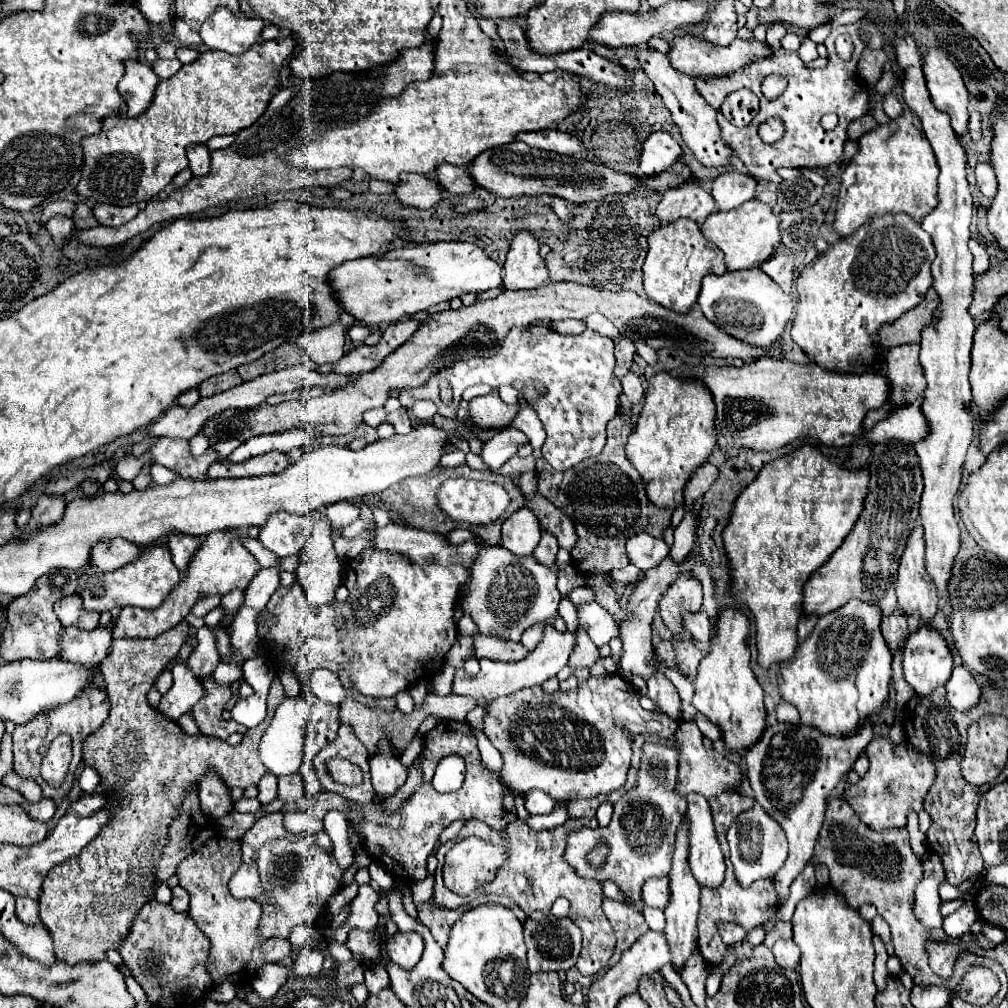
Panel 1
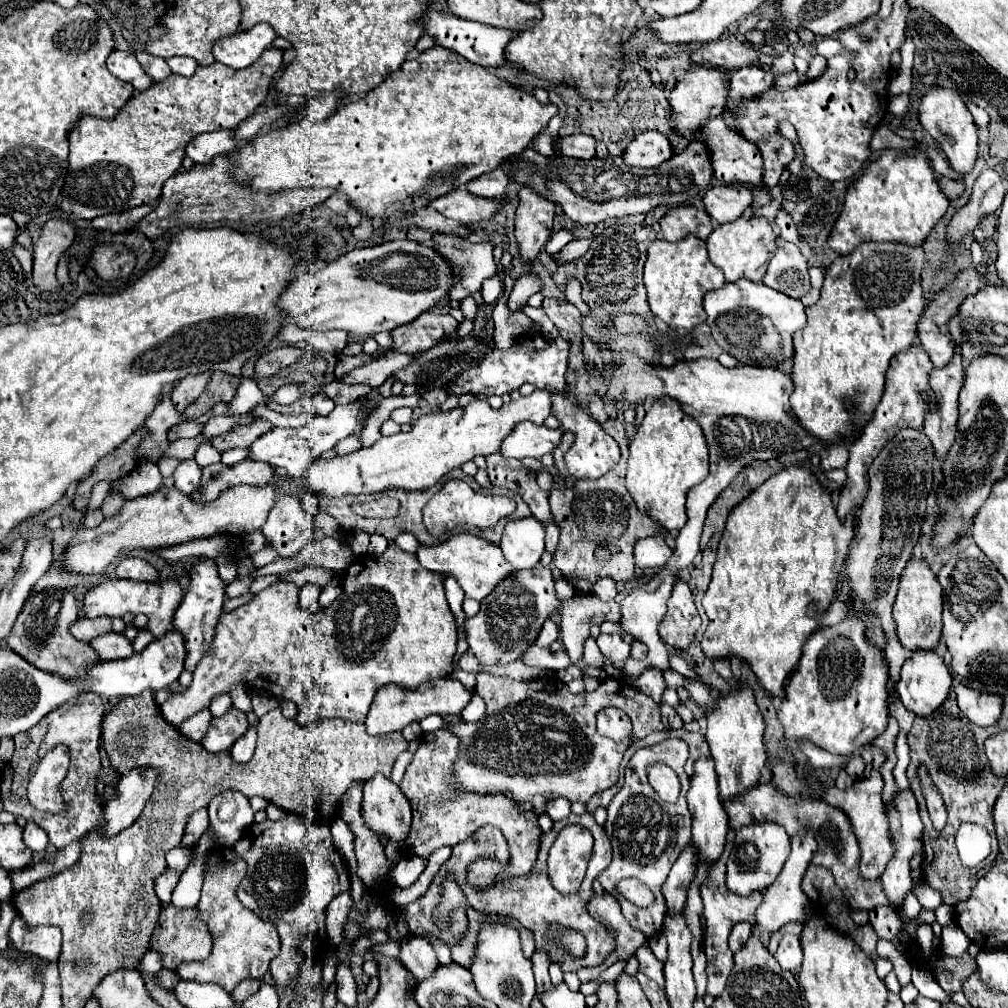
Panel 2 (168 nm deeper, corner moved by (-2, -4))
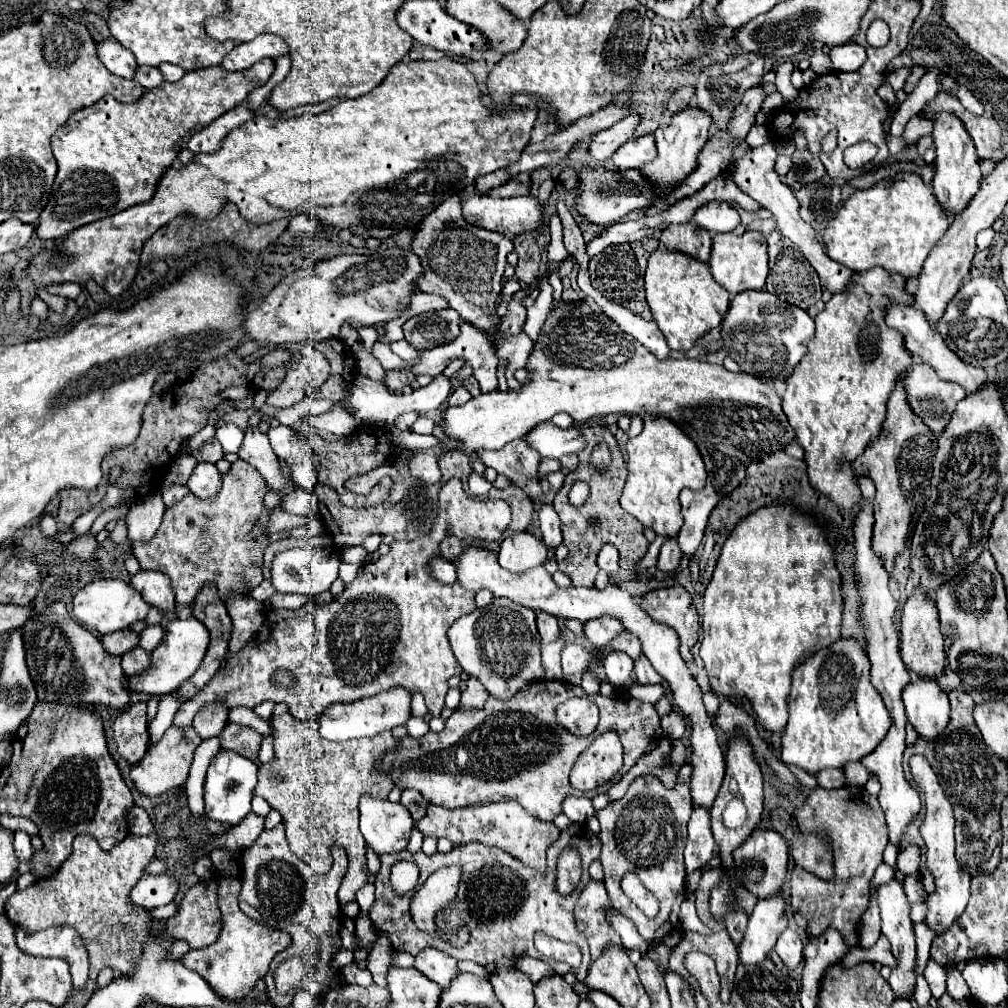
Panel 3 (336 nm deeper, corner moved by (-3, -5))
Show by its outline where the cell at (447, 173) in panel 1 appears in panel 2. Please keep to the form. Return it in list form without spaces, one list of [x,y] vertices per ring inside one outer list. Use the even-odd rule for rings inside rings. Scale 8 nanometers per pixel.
[[[495,169],[493,173],[485,173],[485,177],[477,177],[467,185],[469,191],[481,197],[505,197],[509,187],[509,175],[503,169]]]

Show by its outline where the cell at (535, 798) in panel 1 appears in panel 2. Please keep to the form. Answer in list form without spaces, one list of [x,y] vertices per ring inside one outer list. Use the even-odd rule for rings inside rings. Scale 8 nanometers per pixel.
[[[553,799],[553,801],[549,801],[549,805],[545,807],[545,813],[547,813],[553,821],[565,819],[565,817],[571,813],[571,803],[569,803],[567,799]]]

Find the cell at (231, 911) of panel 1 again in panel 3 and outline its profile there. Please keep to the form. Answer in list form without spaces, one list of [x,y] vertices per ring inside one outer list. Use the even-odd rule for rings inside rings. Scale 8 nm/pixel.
[[[218,874],[218,908],[222,914],[222,932],[212,946],[204,948],[202,952],[188,952],[180,960],[186,968],[198,972],[220,996],[234,1002],[250,994],[254,982],[266,976],[272,958],[290,944],[290,936],[286,936],[286,932],[276,928],[266,928],[248,918],[238,908],[240,886],[242,880],[238,876]]]

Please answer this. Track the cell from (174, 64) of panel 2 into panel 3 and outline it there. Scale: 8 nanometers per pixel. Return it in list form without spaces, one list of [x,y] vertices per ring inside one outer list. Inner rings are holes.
[[[168,62],[160,64],[158,68],[160,68],[164,80],[168,80],[168,82],[178,82],[186,74],[186,70],[180,70],[180,66],[174,66],[174,64],[168,64]]]

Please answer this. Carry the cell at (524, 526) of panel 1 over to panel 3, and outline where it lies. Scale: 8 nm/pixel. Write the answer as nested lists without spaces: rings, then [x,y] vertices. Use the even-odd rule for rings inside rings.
[[[524,530],[518,534],[510,534],[502,540],[498,562],[510,572],[526,572],[528,568],[544,564],[548,558],[546,544],[540,536]]]

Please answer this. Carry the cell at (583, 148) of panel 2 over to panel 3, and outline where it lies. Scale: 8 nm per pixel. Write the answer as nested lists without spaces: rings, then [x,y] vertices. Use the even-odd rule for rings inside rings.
[[[630,114],[622,122],[616,122],[610,130],[602,130],[594,134],[594,138],[588,144],[588,154],[596,158],[598,162],[610,158],[624,142],[628,142],[634,134],[634,128],[638,126],[640,118],[636,114]]]

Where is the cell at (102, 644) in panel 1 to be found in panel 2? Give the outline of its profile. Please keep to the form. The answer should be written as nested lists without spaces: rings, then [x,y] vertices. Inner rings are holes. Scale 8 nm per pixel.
[[[107,633],[107,637],[97,637],[97,641],[91,641],[89,645],[97,651],[101,661],[127,659],[133,655],[131,641],[119,633]]]

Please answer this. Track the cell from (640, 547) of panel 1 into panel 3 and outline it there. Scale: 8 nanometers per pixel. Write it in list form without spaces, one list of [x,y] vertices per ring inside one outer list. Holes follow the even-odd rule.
[[[668,540],[662,548],[660,548],[660,554],[658,554],[658,562],[656,562],[656,568],[662,570],[662,572],[670,572],[674,570],[678,564],[680,564],[680,548],[676,544],[676,540]]]

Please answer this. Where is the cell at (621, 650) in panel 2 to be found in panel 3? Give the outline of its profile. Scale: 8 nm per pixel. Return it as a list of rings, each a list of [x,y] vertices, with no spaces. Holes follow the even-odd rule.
[[[612,650],[610,654],[604,654],[606,680],[612,686],[624,686],[632,678],[632,668],[634,668],[634,662],[626,654],[616,650]]]

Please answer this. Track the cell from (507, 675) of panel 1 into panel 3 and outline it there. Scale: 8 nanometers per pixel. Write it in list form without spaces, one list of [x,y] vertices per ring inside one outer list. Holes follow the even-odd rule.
[[[396,686],[394,690],[386,690],[382,694],[376,694],[376,696],[352,702],[352,704],[328,706],[318,720],[320,734],[322,734],[322,738],[328,738],[332,742],[346,742],[352,738],[370,738],[384,730],[392,730],[396,726],[406,724],[408,718],[412,716],[410,700],[412,700],[410,692],[402,690],[402,686]]]

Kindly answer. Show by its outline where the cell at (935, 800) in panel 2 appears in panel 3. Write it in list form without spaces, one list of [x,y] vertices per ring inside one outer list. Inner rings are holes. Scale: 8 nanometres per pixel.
[[[912,756],[910,758],[910,772],[912,772],[914,782],[924,792],[926,814],[924,814],[924,822],[920,826],[920,832],[922,832],[922,838],[926,842],[926,848],[928,848],[928,854],[926,854],[928,870],[936,878],[936,892],[926,898],[926,904],[928,904],[926,922],[936,930],[936,934],[942,934],[961,916],[966,904],[968,904],[970,874],[966,870],[962,870],[962,866],[954,858],[954,814],[952,814],[952,804],[946,798],[934,770],[930,768],[930,764],[926,762],[924,756]]]

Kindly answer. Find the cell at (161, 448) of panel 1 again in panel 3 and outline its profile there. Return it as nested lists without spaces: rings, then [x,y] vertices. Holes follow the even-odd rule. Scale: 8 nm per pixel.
[[[198,462],[196,468],[192,470],[186,486],[198,498],[210,498],[210,496],[218,494],[218,490],[220,490],[220,472],[218,472],[216,464],[210,464],[210,462],[200,464]]]

